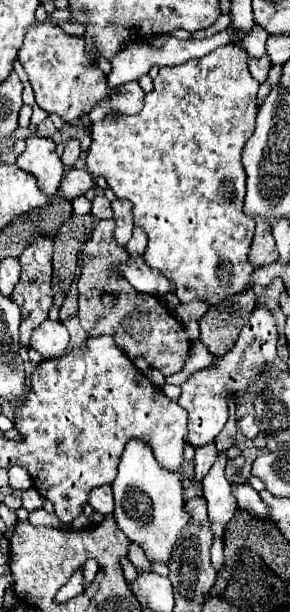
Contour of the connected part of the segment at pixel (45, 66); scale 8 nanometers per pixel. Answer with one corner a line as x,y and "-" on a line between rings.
49,18
35,20
25,34
19,50
19,62
23,64
29,82
35,92
35,102
47,114
57,114
63,120
77,120
89,114
101,100
107,100
115,90
107,86
107,76
89,56
83,36
69,36

